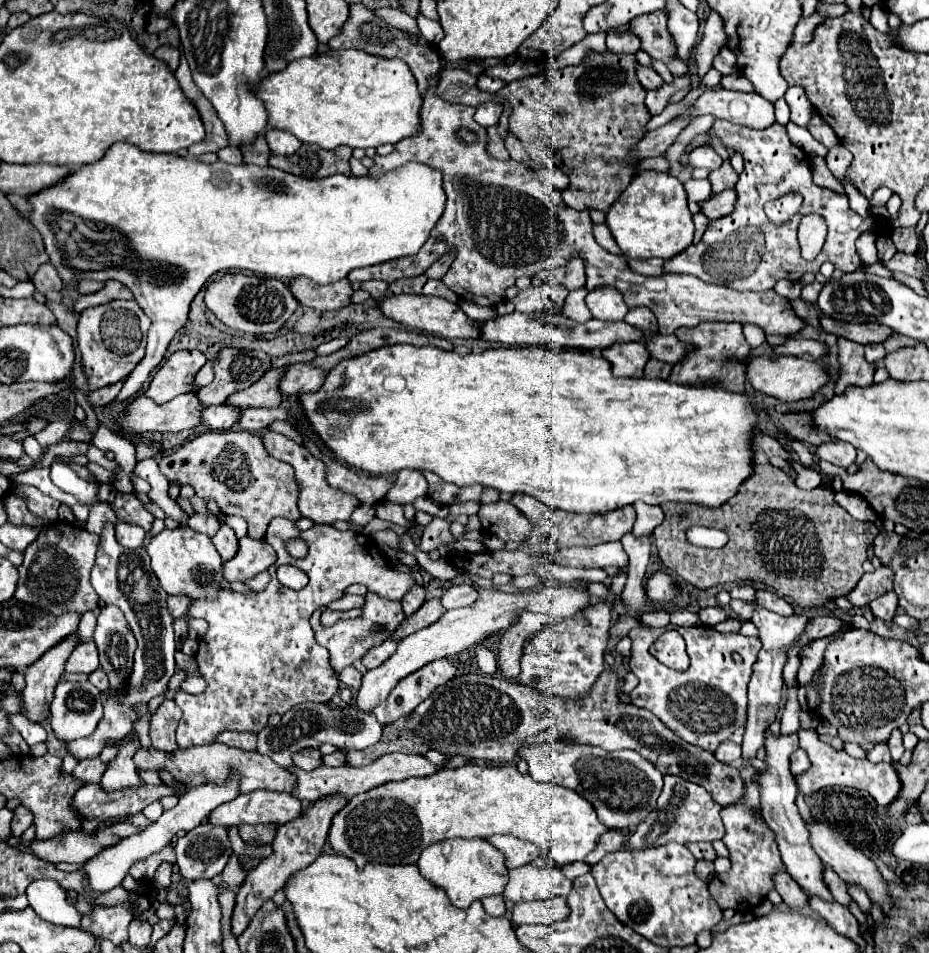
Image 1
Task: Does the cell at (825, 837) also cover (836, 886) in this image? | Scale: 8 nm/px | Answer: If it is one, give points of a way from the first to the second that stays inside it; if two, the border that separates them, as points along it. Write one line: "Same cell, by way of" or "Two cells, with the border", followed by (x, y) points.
Two cells, with the border (823, 864), (832, 867), (832, 869), (840, 876), (840, 879), (843, 879), (847, 884)

